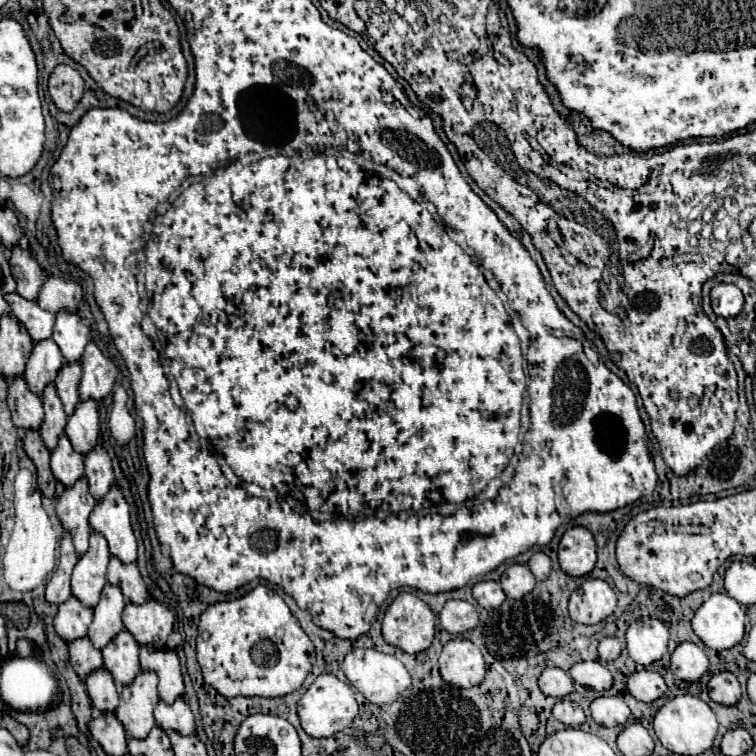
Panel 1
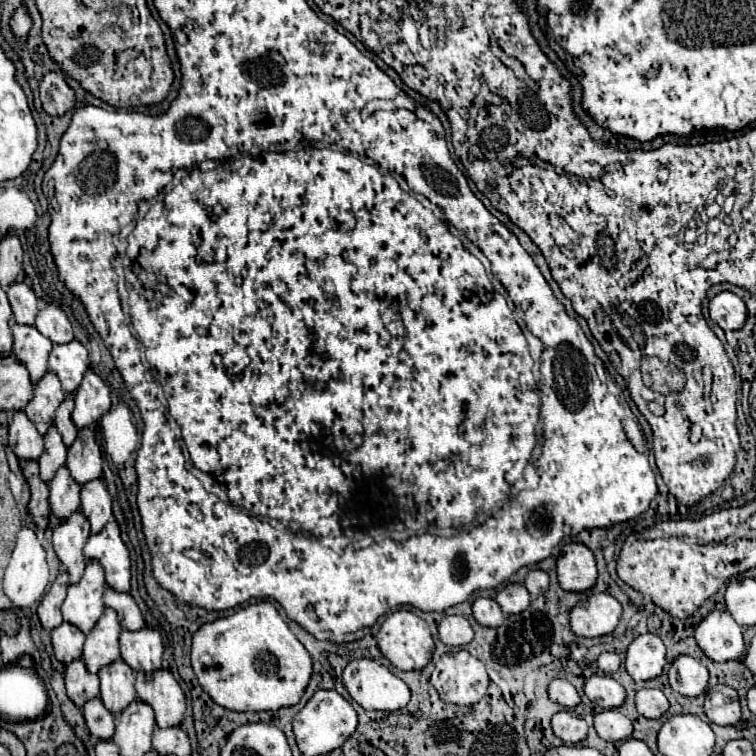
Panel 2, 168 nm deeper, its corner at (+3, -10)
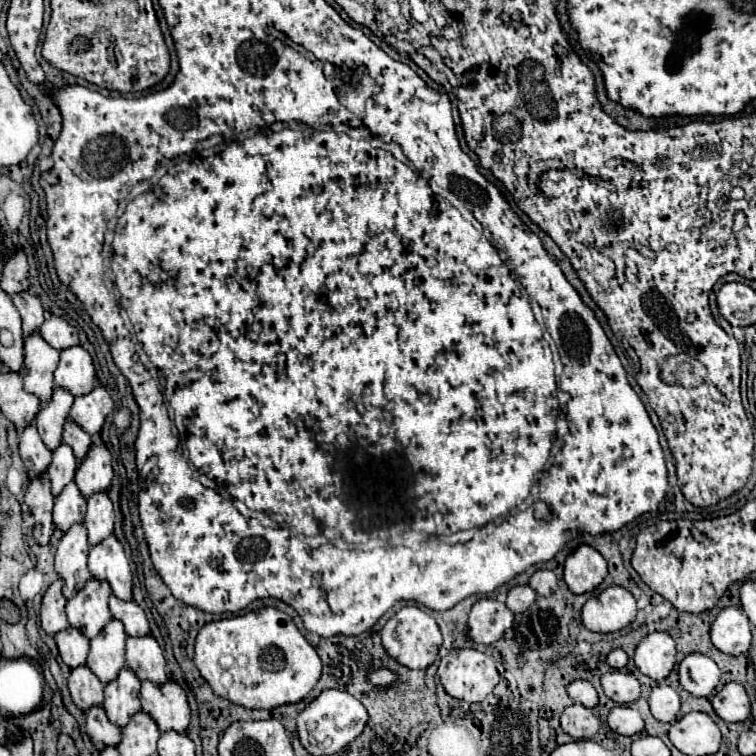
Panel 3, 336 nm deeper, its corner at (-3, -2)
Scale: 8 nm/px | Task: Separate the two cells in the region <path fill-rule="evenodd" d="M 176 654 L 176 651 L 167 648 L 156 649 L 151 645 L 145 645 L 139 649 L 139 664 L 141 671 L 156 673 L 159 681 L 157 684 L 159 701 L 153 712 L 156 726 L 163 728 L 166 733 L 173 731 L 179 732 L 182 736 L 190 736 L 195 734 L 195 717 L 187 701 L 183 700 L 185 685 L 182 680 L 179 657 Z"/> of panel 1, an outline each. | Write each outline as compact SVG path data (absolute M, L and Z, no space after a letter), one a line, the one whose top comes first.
M145 645L139 649L141 671L156 673L159 701L173 704L177 697L183 697L184 680L177 652L167 648L156 649Z
M177 697L173 704L158 701L153 714L156 726L163 728L166 733L179 732L182 736L195 734L195 717L183 697Z

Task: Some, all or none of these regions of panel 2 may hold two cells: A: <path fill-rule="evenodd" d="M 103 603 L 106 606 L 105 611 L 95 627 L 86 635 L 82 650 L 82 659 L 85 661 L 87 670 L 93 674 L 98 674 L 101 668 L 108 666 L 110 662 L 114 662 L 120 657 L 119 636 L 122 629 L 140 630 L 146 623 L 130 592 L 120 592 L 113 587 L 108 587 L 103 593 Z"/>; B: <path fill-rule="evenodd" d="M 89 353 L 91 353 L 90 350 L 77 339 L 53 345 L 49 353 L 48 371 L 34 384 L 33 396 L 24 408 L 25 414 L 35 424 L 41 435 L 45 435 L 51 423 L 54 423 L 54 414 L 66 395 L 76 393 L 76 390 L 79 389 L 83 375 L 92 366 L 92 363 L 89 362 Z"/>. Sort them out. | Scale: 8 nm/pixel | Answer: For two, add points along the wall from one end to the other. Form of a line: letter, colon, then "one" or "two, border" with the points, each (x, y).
A: two, border (106, 607), (110, 607), (116, 613), (122, 628)
B: two, border (48, 370), (50, 369), (56, 375), (66, 394)

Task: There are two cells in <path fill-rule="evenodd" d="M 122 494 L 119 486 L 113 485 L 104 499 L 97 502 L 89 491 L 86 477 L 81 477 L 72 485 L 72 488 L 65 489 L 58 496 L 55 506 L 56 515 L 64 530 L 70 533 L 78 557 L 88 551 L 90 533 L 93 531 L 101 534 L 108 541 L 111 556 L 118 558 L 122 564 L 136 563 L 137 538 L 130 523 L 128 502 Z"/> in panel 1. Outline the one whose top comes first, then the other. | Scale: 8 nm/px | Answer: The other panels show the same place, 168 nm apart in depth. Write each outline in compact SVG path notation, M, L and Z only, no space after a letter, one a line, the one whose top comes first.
M81 477L72 488L65 489L58 496L56 515L64 530L70 533L78 557L88 551L90 533L93 531L90 529L89 517L96 504L97 500L89 491L86 477Z
M113 485L109 489L104 499L97 502L96 507L92 509L89 517L90 529L104 536L108 541L110 555L118 558L122 564L136 563L137 538L133 532L130 519L128 502L124 499L118 485Z

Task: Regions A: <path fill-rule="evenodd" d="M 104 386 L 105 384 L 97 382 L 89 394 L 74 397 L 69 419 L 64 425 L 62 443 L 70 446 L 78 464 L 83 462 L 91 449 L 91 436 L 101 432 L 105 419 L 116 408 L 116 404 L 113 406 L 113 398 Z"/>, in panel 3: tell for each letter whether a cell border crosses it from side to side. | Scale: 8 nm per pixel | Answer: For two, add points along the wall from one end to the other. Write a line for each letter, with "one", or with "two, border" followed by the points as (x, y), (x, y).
A: two, border (69, 419), (80, 426), (91, 435)

